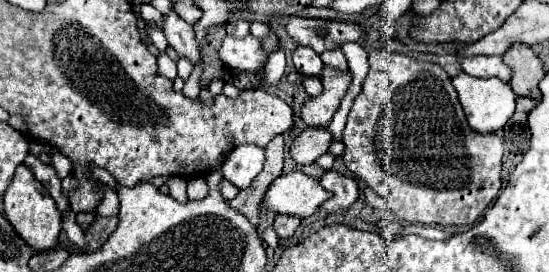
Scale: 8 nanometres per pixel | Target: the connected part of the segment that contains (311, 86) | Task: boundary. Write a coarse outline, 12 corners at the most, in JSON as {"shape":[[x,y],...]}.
{"shape":[[305,76],[303,86],[311,98],[323,90],[317,76]]}

